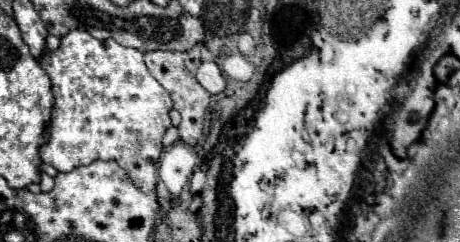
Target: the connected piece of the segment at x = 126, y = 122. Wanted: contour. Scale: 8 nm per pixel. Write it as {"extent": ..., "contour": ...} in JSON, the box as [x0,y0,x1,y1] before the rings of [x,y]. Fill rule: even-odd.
{"extent":[40,30,172,190],"contour":[[[70,30],[60,40],[60,48],[56,52],[46,54],[40,66],[50,76],[54,94],[50,138],[48,144],[40,148],[42,160],[54,166],[58,172],[70,172],[78,166],[86,166],[96,160],[114,160],[130,174],[132,182],[138,188],[154,190],[158,158],[164,150],[162,136],[170,126],[172,98],[148,72],[144,64],[144,54],[140,50],[120,46],[112,38],[98,40],[92,34],[86,34],[86,30]]]}

